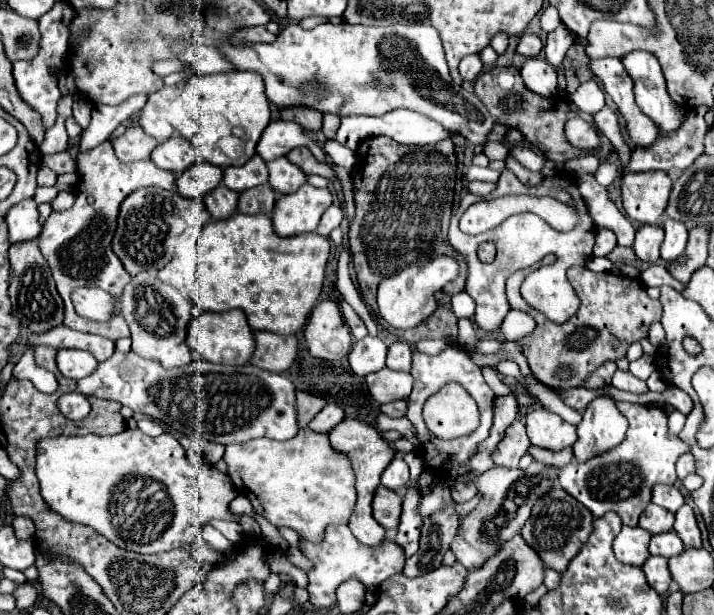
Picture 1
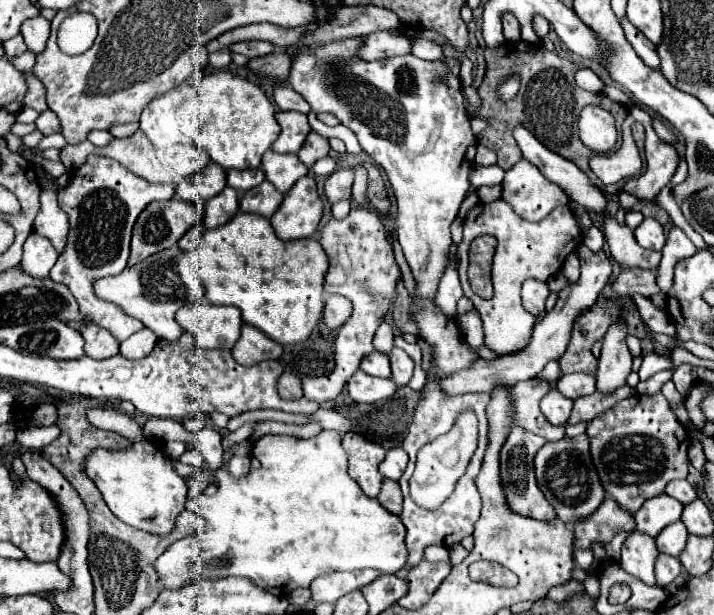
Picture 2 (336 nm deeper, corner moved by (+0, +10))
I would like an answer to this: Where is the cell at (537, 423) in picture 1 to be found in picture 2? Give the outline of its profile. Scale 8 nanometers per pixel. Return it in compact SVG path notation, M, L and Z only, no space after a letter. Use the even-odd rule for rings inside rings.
M551 389L543 399L541 399L541 413L545 419L551 421L551 425L565 425L573 409L573 401L559 393L557 389Z

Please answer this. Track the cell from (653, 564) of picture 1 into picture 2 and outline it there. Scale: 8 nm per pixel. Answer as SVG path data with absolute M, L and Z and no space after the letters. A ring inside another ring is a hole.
M659 555L657 563L655 563L655 577L657 577L657 585L659 587L667 587L679 573L681 573L681 563L677 557L669 557L669 555Z

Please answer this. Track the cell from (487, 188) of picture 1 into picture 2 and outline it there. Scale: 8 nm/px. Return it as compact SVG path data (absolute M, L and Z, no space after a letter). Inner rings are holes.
M521 159L505 173L501 189L501 197L509 201L513 211L527 221L541 221L555 207L569 203L565 193L561 193L557 185L545 179L541 171L525 159Z

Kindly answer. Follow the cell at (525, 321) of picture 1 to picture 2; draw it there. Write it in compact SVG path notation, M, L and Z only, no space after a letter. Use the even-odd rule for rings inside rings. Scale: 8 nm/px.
M529 279L529 281L525 281L523 291L521 291L523 307L537 317L537 315L541 315L545 311L545 299L547 299L547 295L549 295L549 289L547 289L545 283Z

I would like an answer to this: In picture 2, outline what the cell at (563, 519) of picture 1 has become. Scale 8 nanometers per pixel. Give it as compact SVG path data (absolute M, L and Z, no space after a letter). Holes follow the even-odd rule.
M607 497L595 513L573 523L575 549L591 549L593 543L607 545L617 533L633 529L635 529L633 515L619 509L619 505L611 501L611 497Z

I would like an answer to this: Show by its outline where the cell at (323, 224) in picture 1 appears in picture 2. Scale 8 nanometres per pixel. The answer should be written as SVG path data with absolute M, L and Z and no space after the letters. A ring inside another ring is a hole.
M343 167L333 171L325 181L325 195L329 203L337 203L343 199L351 199L351 187L353 187L353 171Z

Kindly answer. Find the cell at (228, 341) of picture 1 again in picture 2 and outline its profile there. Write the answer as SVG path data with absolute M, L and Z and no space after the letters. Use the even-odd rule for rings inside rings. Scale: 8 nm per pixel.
M187 303L177 311L177 323L189 331L201 349L231 349L241 331L241 313L233 307Z

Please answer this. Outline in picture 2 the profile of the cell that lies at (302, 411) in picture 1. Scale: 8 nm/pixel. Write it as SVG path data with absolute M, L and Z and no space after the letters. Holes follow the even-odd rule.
M283 373L277 383L277 391L281 399L301 399L303 389L301 389L301 377L293 373Z

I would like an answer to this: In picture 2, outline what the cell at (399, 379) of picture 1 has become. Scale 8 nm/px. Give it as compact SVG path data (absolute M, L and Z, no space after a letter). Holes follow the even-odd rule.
M357 371L347 383L347 391L355 403L375 403L391 397L397 391L397 385L391 379L381 379Z

